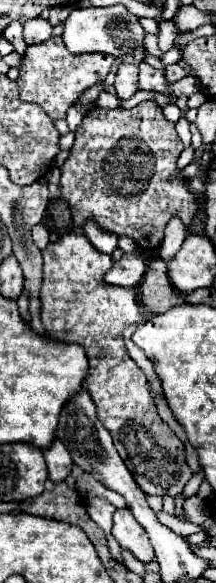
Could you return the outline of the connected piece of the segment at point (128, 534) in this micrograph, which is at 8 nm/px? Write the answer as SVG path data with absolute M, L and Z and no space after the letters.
M128 508L116 510L112 536L118 540L118 544L122 548L130 550L140 562L148 564L148 562L154 560L154 550L152 550L152 544L146 536L144 528L134 520L134 516Z

